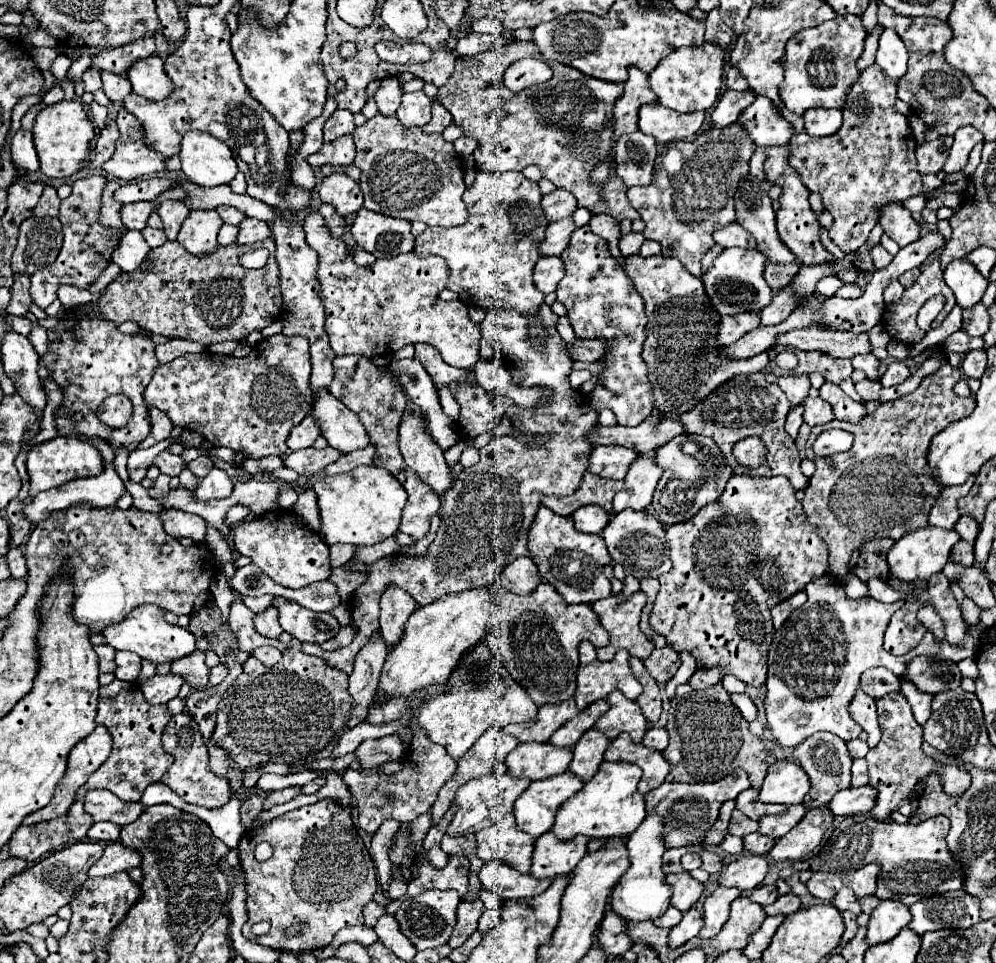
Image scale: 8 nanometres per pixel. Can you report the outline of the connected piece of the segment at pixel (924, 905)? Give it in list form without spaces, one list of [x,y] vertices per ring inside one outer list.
[[[946,891],[922,899],[910,907],[912,921],[908,929],[918,935],[936,929],[966,929],[980,921],[978,899],[962,891]]]

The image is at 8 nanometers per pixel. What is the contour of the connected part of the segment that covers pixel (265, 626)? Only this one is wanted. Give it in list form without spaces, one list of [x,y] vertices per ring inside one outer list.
[[[274,605],[266,607],[262,613],[256,613],[256,617],[254,617],[254,629],[262,637],[278,637],[282,633],[282,627],[278,623],[278,611],[274,609]]]

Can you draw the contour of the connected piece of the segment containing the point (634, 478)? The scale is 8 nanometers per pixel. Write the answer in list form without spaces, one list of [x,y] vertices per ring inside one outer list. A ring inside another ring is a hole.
[[[640,455],[624,479],[624,489],[616,493],[612,511],[614,513],[620,513],[624,509],[644,511],[652,503],[652,493],[656,489],[660,475],[662,469],[656,465],[656,461],[652,457]]]

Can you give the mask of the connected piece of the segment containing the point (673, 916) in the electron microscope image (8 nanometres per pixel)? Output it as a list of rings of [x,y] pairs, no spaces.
[[[668,907],[668,909],[666,909],[666,913],[664,913],[662,917],[654,919],[654,925],[664,927],[664,929],[672,929],[674,925],[678,925],[678,923],[680,923],[680,919],[682,919],[682,913],[680,913],[678,909],[674,909],[674,907]]]

